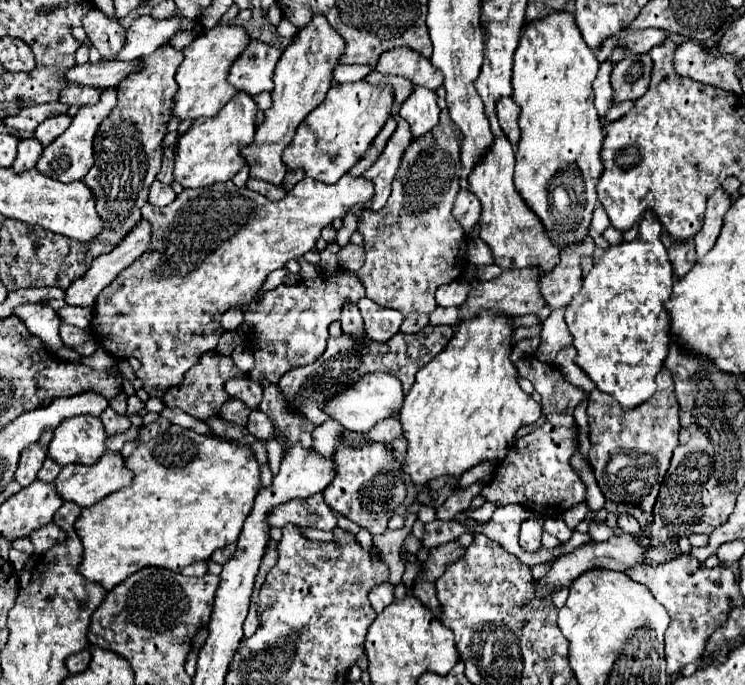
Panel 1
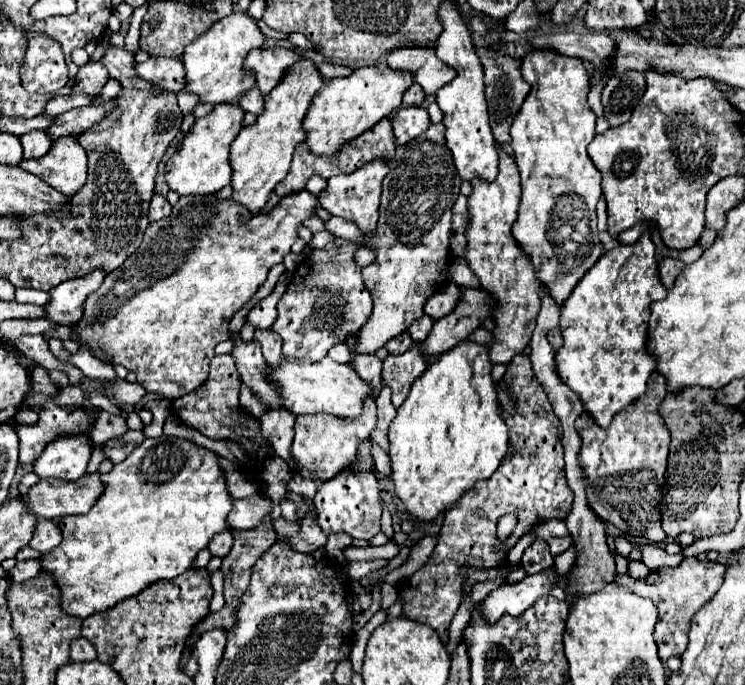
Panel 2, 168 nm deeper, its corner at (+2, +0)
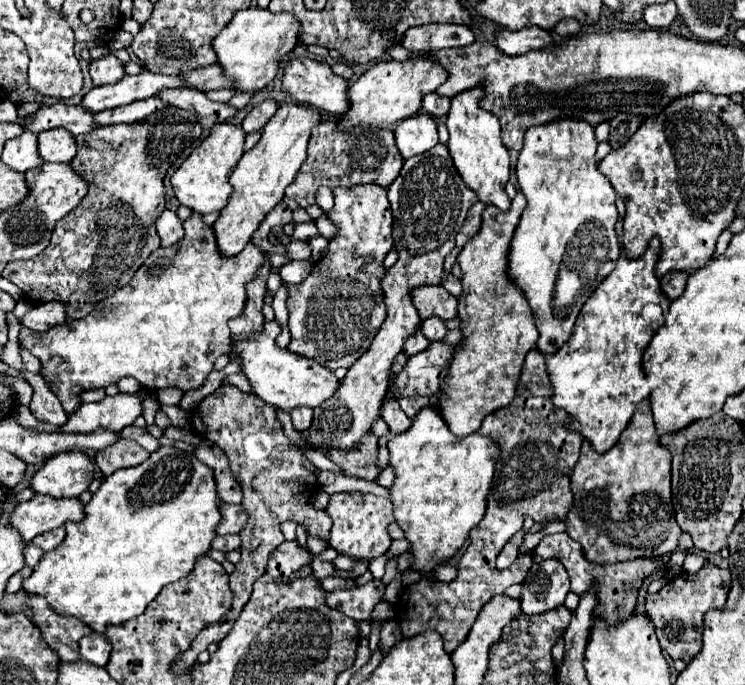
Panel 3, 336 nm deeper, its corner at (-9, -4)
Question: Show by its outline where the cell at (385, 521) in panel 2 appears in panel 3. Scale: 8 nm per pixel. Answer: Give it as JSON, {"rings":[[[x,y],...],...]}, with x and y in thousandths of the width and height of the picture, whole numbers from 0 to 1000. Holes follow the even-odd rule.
{"rings":[[[519,806],[509,815],[499,818],[494,831],[499,836],[501,845],[510,847],[517,838],[517,825],[519,822]]]}

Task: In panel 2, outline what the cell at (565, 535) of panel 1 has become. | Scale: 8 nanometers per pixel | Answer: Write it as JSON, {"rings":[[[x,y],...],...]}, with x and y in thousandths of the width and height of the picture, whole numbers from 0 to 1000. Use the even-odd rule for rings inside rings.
{"rings":[[[738,785],[738,788],[736,788],[736,797],[738,797],[741,812],[757,806],[765,794],[768,794],[768,785]]]}

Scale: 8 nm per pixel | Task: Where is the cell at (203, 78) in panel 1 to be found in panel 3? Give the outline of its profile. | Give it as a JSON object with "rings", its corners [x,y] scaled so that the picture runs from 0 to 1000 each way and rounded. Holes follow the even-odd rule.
{"rings":[[[329,12],[294,47],[286,58],[291,91],[299,96],[302,108],[315,117],[323,134],[353,131],[372,108],[377,91],[396,73],[401,64],[401,29],[388,18],[366,20],[356,12]]]}

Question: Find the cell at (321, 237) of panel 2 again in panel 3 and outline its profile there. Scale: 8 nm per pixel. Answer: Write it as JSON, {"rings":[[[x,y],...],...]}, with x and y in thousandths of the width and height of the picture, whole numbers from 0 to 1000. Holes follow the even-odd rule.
{"rings":[[[412,324],[412,327],[396,327],[396,336],[393,336],[393,347],[399,350],[415,350],[417,345],[426,342],[426,333],[420,324]]]}

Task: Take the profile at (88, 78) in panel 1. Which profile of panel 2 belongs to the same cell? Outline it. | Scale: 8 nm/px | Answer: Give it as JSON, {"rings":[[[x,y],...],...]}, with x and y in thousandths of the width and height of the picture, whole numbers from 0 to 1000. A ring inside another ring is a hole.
{"rings":[[[220,82],[201,85],[196,91],[180,91],[183,108],[215,128],[242,134],[247,128],[247,96],[236,85],[220,88]]]}

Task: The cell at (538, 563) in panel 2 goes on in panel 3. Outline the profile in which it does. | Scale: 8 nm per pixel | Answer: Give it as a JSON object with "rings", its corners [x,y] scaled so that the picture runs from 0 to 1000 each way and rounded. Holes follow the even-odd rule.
{"rings":[[[748,815],[715,823],[707,847],[702,847],[699,891],[707,899],[729,896],[756,885],[764,867],[764,841]]]}

